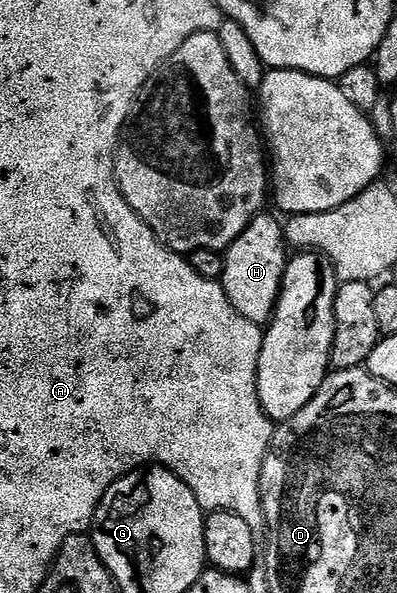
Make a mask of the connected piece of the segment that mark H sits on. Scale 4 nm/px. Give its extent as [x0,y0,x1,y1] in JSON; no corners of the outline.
[221,212,288,324]

